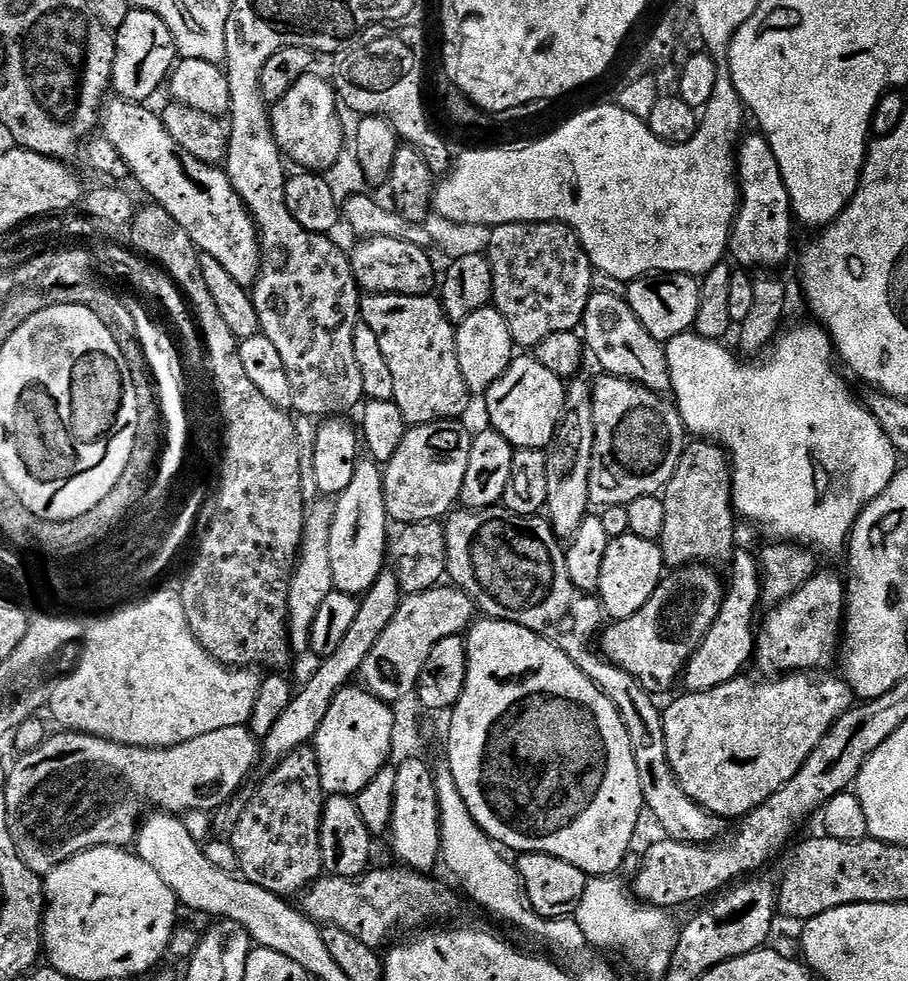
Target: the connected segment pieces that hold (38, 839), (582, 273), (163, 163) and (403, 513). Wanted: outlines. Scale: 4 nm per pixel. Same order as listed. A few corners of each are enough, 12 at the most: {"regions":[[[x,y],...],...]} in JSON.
{"regions":[[[226,726],[174,748],[57,731],[8,768],[38,874],[211,812],[258,764]],[[498,224],[492,304],[513,345],[577,331],[594,269],[574,229]],[[119,98],[102,134],[230,278],[255,284],[256,224],[227,172],[182,158],[163,119]],[[459,419],[409,427],[383,465],[389,521],[457,507],[473,433]]]}

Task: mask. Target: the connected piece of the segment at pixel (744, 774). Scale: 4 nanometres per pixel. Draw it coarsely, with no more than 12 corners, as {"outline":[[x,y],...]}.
{"outline":[[835,671],[748,674],[663,713],[680,785],[743,818],[854,706]]}

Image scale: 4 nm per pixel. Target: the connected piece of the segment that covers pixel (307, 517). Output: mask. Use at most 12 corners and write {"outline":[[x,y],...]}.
{"outline":[[333,501],[304,514],[304,542],[288,591],[293,649],[312,642],[314,618],[334,591]]}

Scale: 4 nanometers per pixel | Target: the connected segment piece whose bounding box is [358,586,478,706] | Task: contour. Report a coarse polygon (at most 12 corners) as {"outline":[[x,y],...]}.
{"outline":[[461,588],[405,595],[366,654],[366,691],[411,697],[442,638],[478,609]]}

